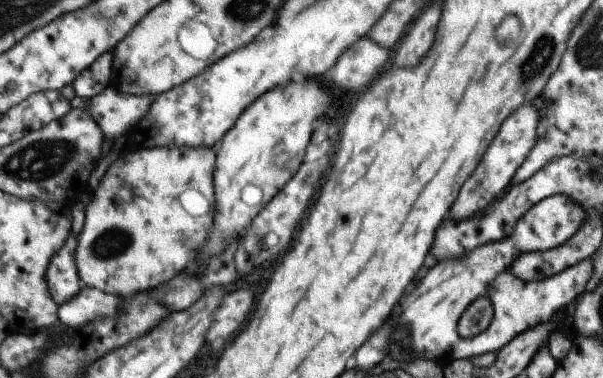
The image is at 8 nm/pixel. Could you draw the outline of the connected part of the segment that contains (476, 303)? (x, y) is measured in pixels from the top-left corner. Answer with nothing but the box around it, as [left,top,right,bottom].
[456,293,492,338]

